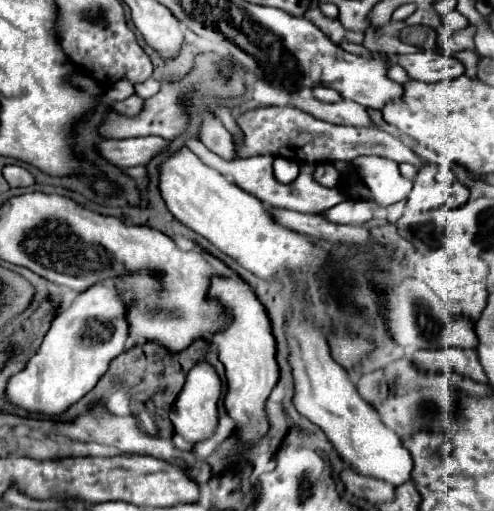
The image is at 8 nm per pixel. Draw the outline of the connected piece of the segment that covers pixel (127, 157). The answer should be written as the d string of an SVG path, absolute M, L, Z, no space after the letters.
M148 136L148 138L128 138L128 140L104 140L98 150L106 160L116 166L130 168L138 164L148 164L154 156L166 152L170 140Z

